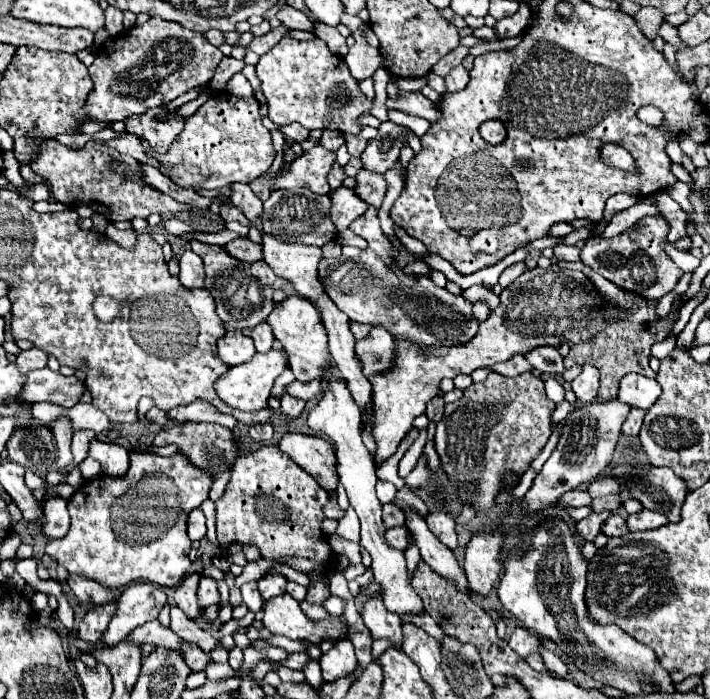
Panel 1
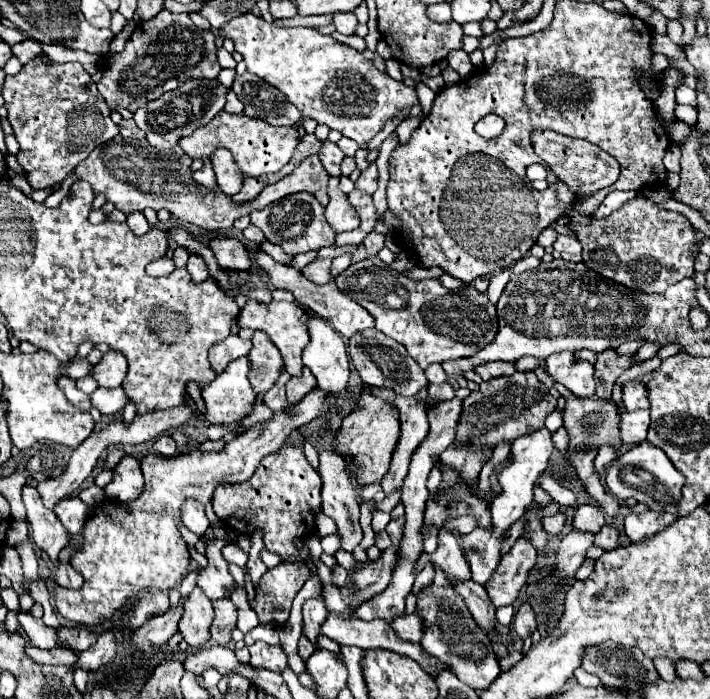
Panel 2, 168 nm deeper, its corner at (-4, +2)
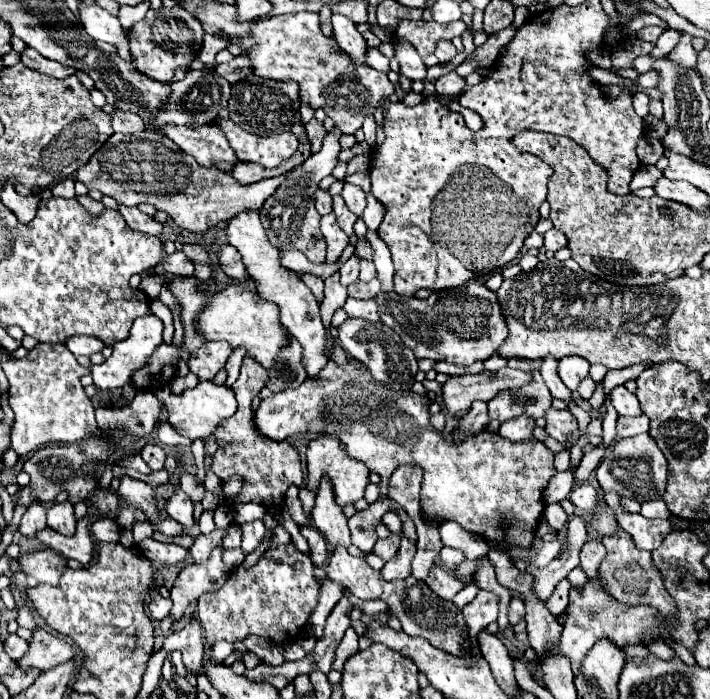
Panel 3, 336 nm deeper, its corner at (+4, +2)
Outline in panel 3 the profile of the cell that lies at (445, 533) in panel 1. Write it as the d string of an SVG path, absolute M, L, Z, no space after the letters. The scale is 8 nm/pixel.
M435 566L433 570L431 570L431 574L427 576L427 586L439 596L439 598L443 598L443 600L453 600L453 596L463 588L463 582L461 580L457 580L451 572L447 572L447 570L443 570L441 566Z

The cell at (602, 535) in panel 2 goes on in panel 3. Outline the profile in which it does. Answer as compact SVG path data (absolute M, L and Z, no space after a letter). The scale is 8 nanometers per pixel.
M589 540L583 544L579 568L583 568L589 580L597 580L597 568L603 558L605 558L605 546L599 540Z

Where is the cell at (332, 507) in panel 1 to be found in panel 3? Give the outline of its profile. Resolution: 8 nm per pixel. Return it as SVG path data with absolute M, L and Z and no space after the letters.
M325 478L321 480L319 492L317 492L317 500L313 508L313 524L323 534L323 538L327 540L331 548L337 548L337 546L349 548L351 546L347 518L343 516L341 506L335 504L331 482Z

